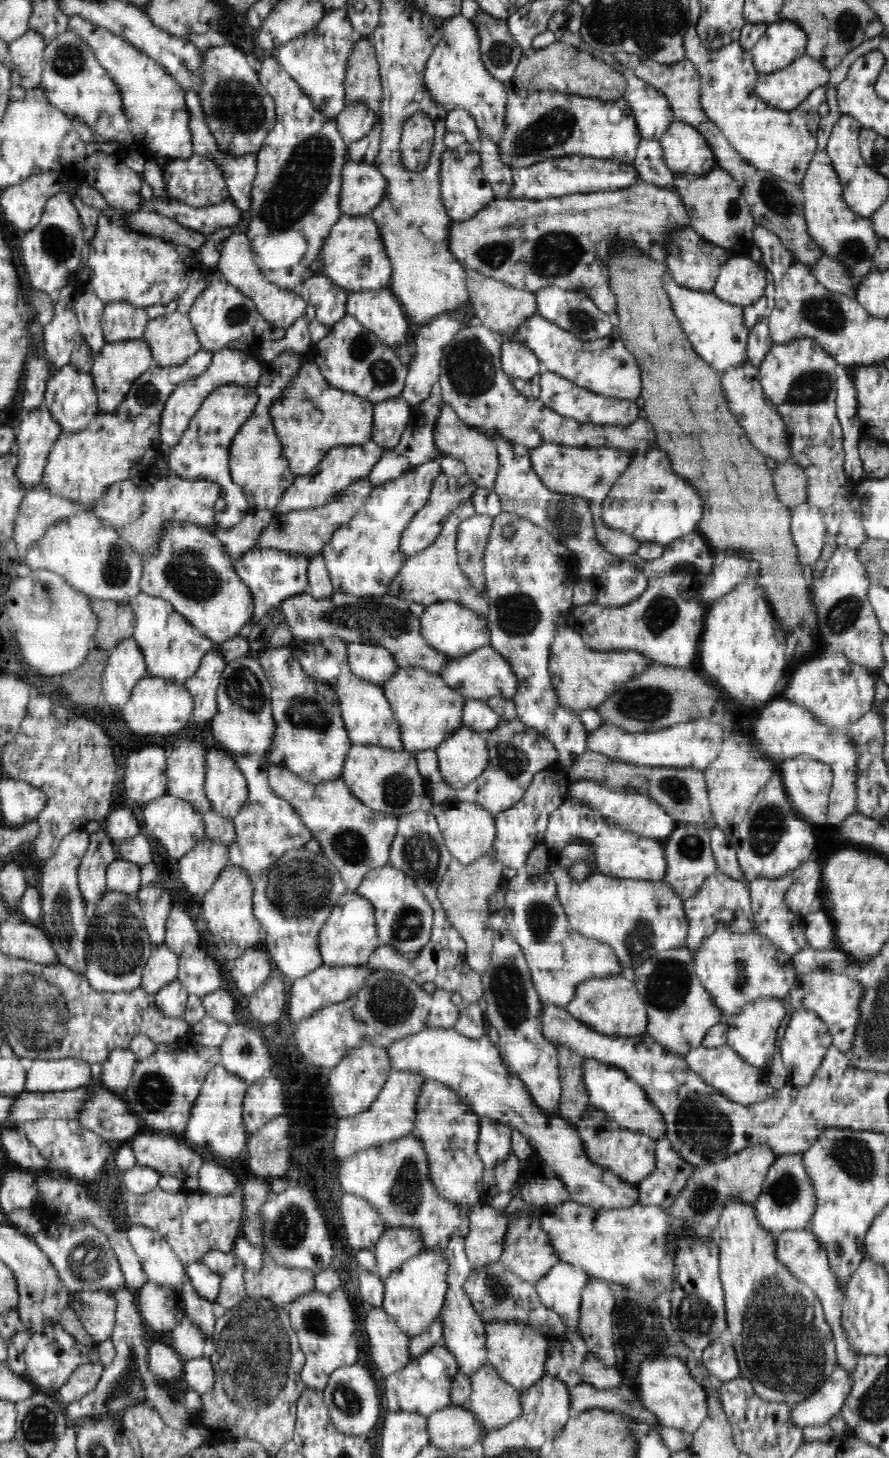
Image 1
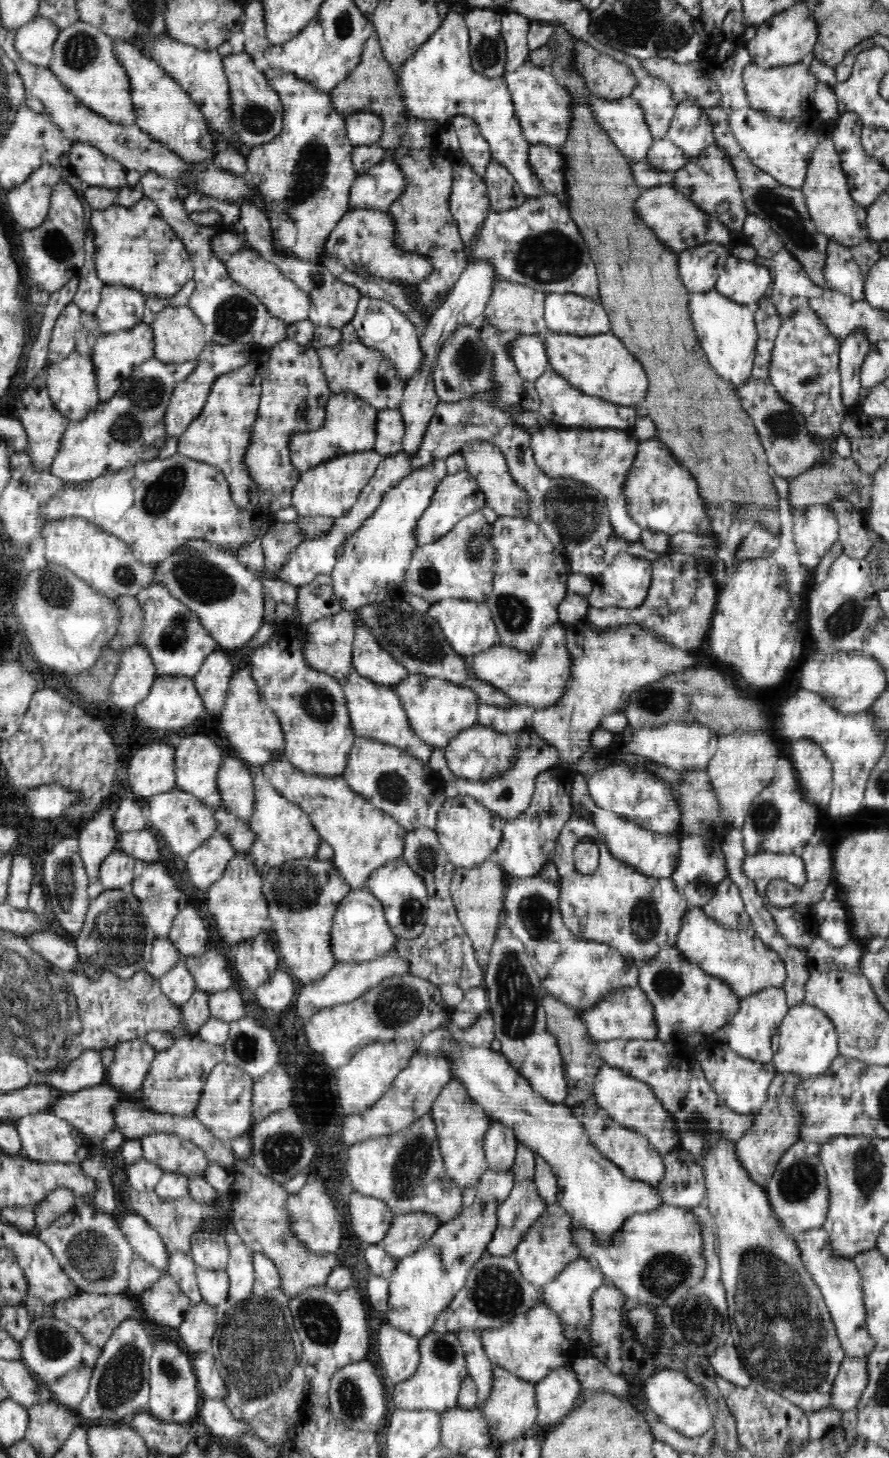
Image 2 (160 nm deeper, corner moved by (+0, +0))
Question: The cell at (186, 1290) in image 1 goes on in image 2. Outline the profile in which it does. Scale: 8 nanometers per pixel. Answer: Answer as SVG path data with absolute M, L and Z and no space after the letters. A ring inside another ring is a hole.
M179 1250L168 1252L168 1266L165 1274L169 1274L178 1283L180 1290L186 1293L192 1305L203 1300L195 1275L195 1267L196 1264L191 1255Z

